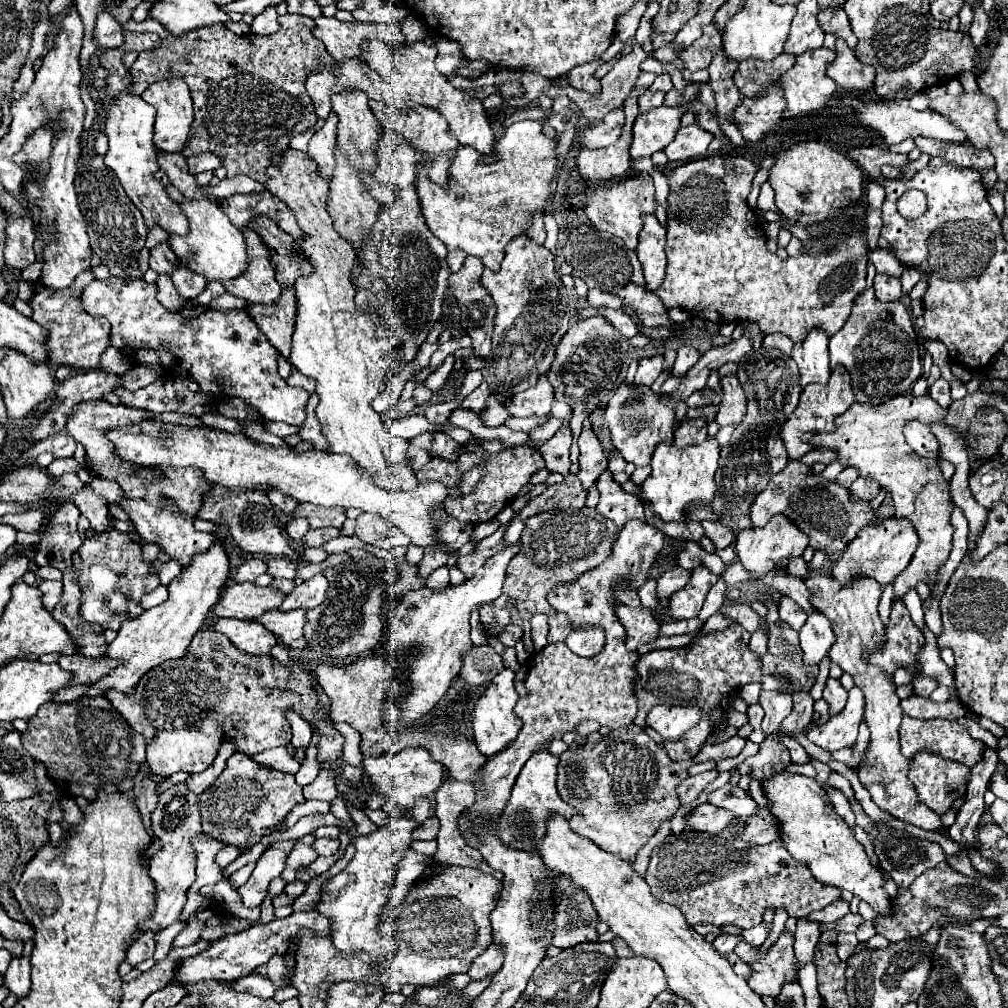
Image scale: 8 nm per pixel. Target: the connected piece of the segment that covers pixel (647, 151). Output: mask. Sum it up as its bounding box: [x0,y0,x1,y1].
[630,107,682,161]

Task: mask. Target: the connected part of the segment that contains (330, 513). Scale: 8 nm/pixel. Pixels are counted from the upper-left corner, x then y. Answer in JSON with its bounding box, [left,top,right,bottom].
[282,503,347,529]

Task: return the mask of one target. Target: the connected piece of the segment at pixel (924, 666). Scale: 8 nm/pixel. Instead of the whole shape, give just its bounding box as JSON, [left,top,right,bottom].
[916,627,954,693]

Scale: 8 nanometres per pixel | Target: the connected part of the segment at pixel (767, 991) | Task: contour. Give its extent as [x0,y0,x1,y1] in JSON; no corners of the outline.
[736,929,798,999]

